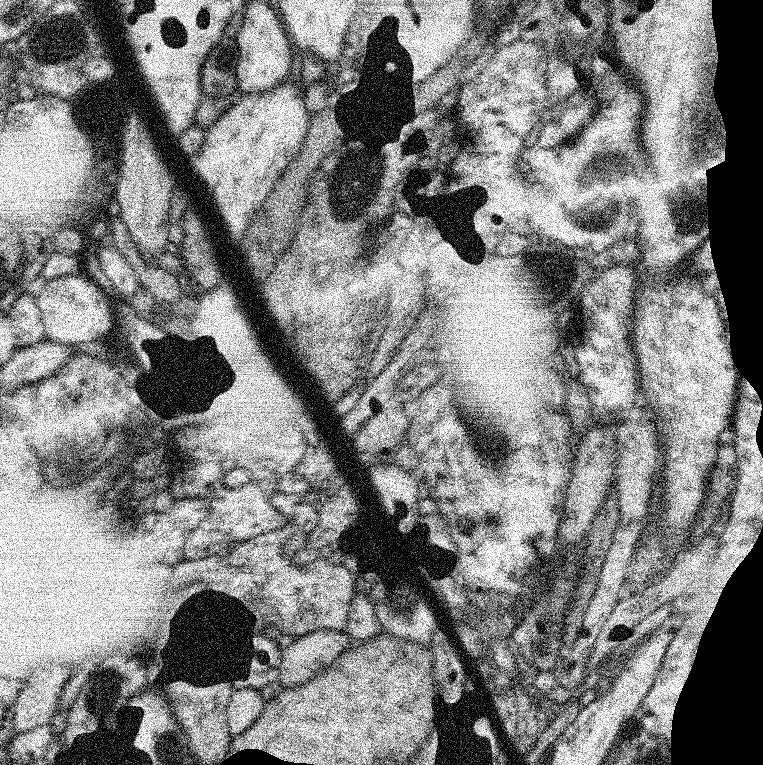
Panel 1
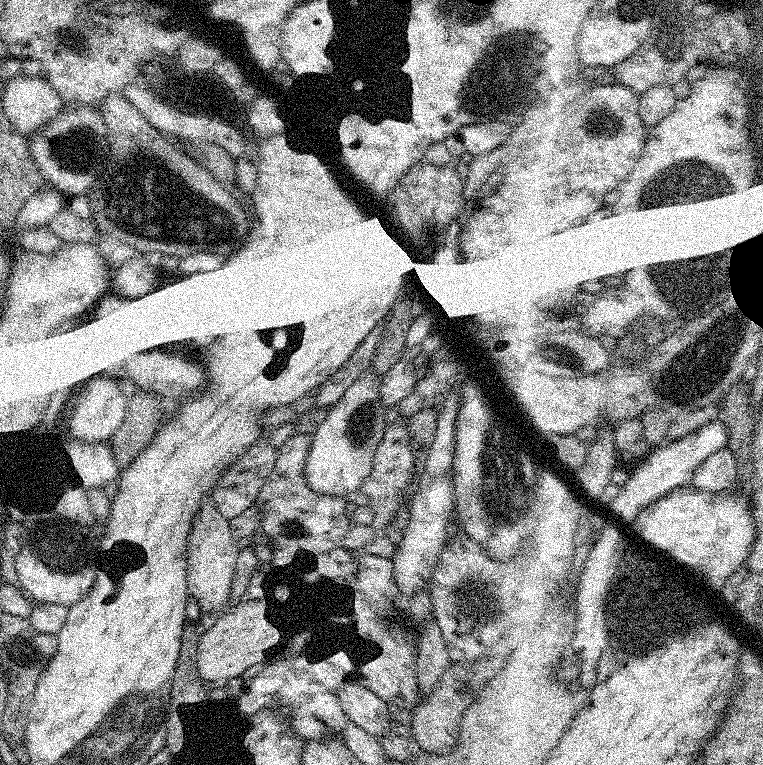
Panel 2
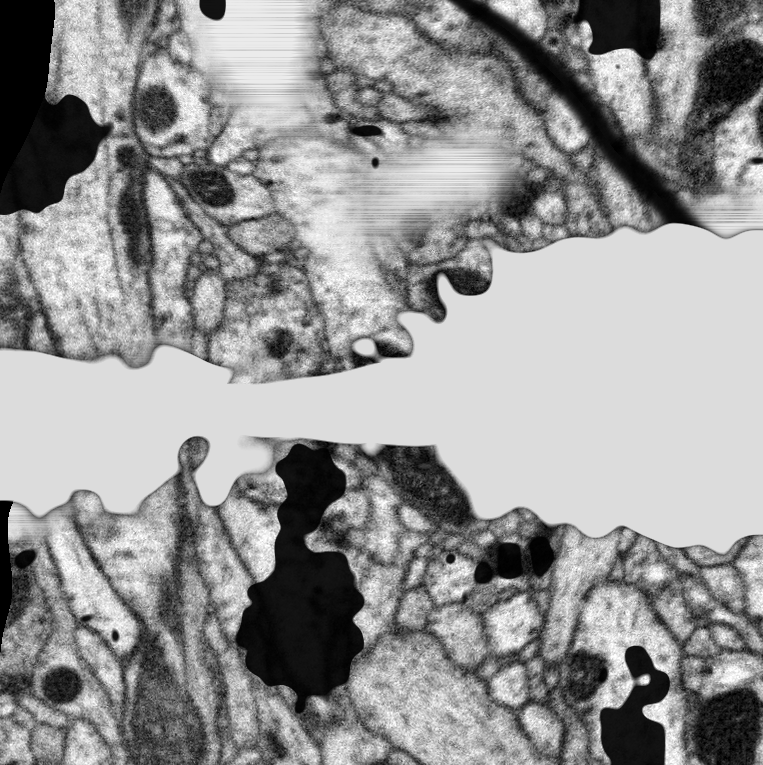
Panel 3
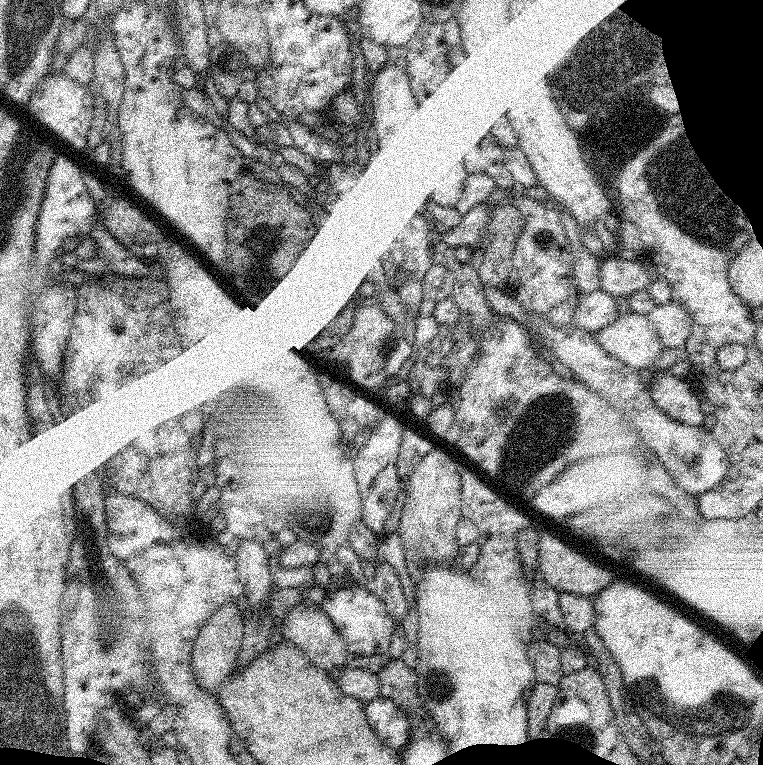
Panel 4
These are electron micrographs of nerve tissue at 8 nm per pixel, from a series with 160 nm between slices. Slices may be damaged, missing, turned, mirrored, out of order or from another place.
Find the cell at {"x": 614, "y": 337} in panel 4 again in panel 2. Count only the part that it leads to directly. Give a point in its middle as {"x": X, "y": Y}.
{"x": 98, "y": 411}

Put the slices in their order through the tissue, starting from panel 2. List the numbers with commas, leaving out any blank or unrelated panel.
2, 1, 3, 4

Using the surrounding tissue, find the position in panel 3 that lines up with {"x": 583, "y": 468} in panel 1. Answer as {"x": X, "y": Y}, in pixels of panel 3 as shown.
{"x": 181, "y": 333}

